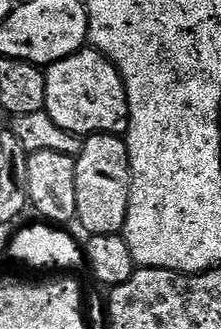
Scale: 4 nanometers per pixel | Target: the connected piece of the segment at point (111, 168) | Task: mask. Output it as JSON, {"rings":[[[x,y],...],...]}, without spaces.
{"rings":[[[107,132],[85,137],[74,165],[77,227],[82,227],[90,236],[119,235],[126,224],[130,205],[130,155],[125,139]]]}

